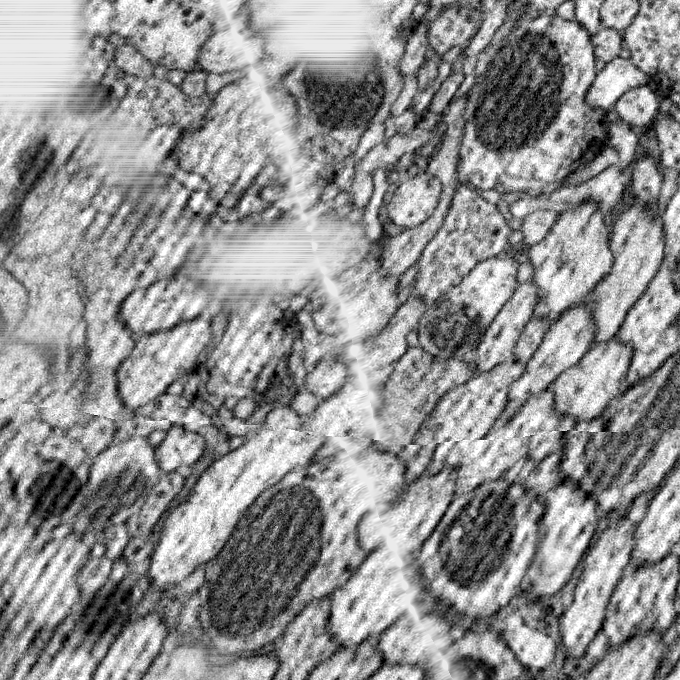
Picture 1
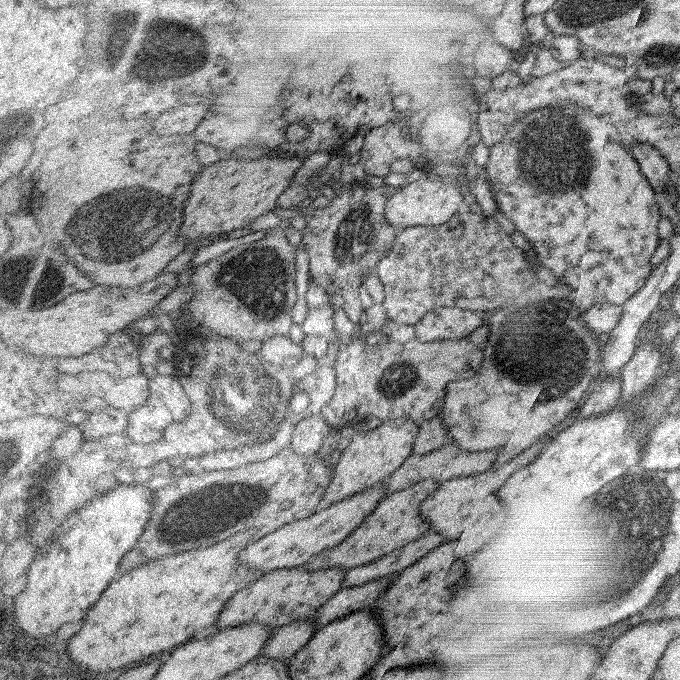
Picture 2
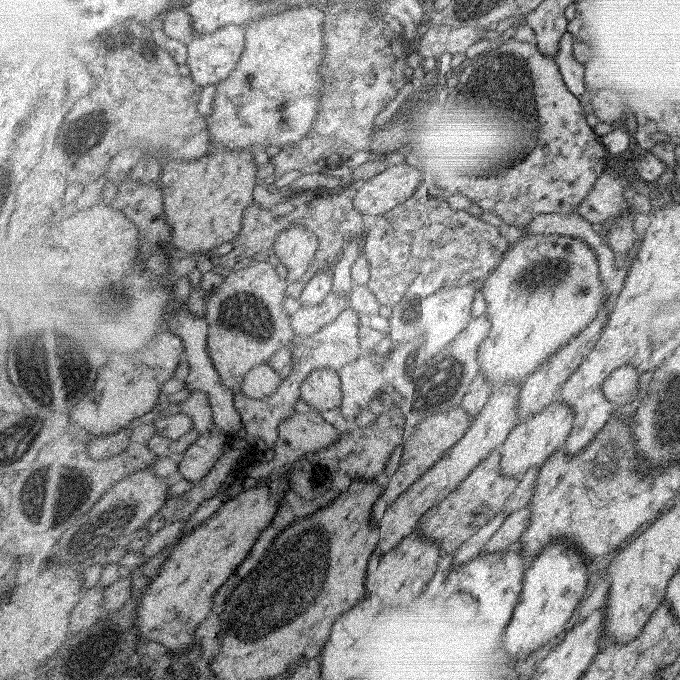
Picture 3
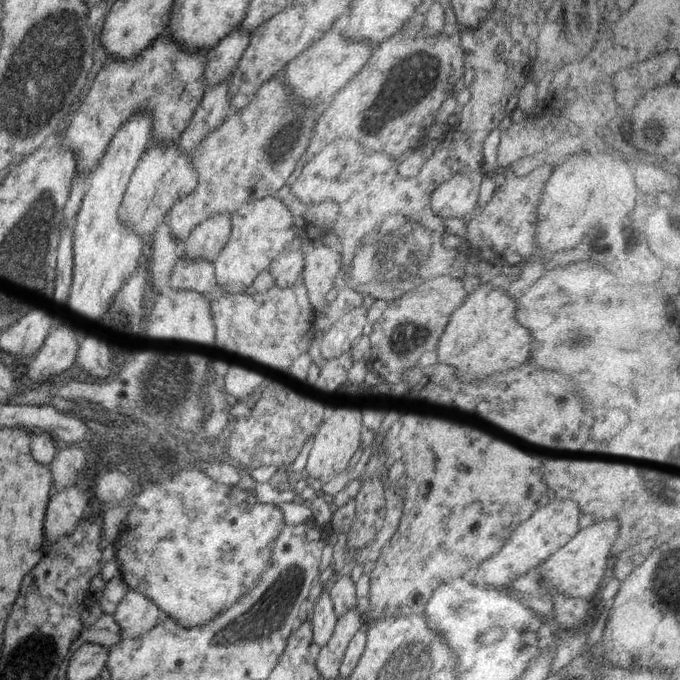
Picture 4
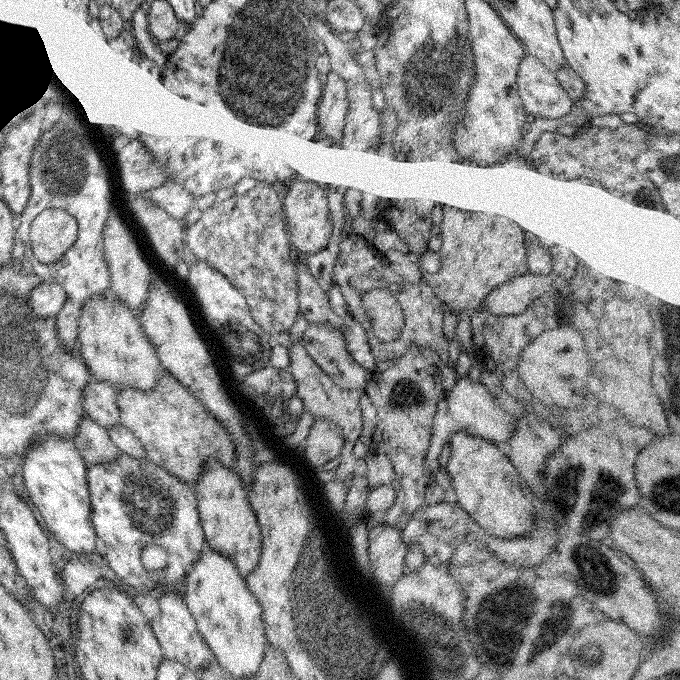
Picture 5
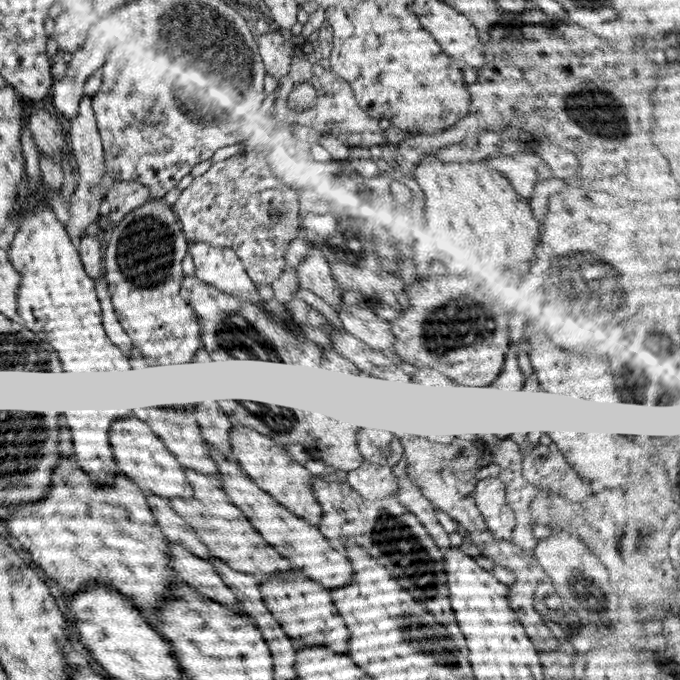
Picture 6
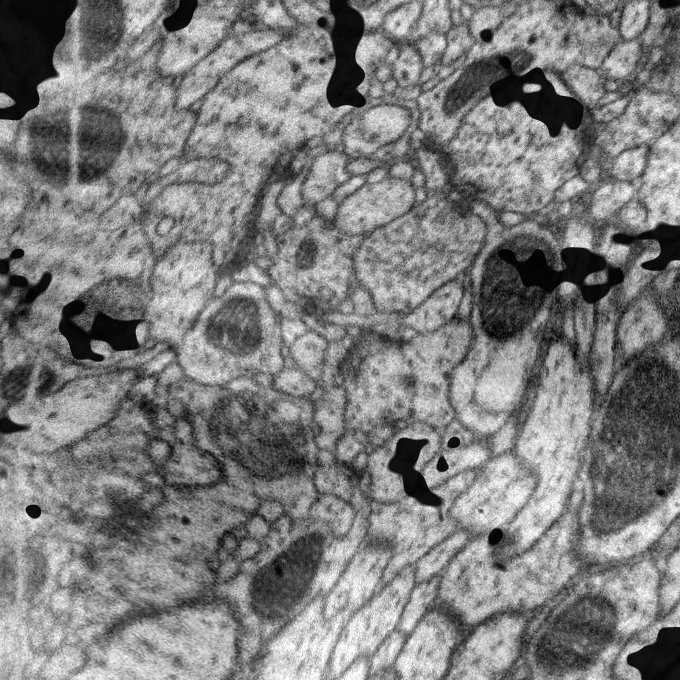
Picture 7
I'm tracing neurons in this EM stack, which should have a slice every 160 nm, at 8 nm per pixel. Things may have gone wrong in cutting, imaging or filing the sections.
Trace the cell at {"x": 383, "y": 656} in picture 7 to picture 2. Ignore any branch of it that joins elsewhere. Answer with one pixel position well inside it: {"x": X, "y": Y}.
{"x": 287, "y": 641}

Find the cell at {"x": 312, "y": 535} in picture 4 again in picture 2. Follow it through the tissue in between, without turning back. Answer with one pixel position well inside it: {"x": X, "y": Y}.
{"x": 593, "y": 86}

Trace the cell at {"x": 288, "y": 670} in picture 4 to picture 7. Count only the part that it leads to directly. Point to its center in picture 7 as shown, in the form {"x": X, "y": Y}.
{"x": 459, "y": 41}

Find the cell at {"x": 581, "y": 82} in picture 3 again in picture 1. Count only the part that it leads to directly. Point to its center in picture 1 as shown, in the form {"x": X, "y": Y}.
{"x": 587, "y": 6}

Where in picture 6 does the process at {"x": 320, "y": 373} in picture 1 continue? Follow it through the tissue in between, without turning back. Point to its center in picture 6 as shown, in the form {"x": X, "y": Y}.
{"x": 372, "y": 440}

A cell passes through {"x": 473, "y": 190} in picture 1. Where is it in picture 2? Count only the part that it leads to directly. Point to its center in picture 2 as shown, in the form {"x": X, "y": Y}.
{"x": 468, "y": 265}

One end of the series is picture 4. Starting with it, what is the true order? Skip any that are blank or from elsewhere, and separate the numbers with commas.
4, 7, 2, 6, 3, 5, 1

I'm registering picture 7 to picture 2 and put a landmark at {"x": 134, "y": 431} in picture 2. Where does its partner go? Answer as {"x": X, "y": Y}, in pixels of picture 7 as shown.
{"x": 180, "y": 500}

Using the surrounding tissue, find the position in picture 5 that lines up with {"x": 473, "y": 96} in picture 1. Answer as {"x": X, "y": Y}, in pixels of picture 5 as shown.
{"x": 301, "y": 71}

